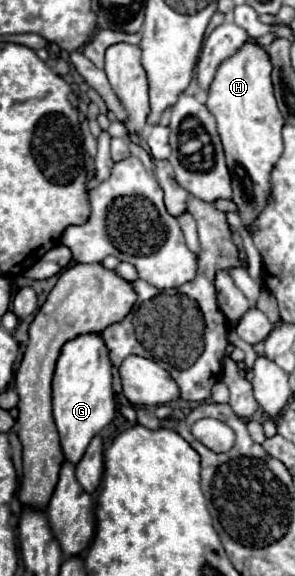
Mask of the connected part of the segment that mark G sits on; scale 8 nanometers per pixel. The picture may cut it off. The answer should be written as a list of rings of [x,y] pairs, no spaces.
[[[82,333],[62,345],[52,379],[52,405],[54,421],[60,433],[64,457],[78,463],[94,435],[98,435],[116,413],[112,391],[112,361],[108,357],[102,333]]]

